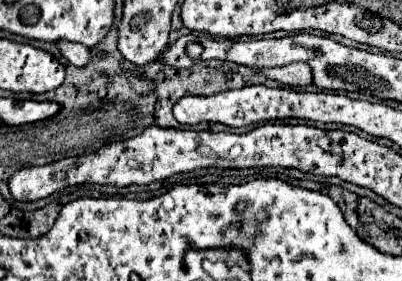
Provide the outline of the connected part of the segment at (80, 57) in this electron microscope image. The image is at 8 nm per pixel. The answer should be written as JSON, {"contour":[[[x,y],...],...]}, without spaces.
{"contour":[[[58,40],[54,42],[60,50],[60,54],[74,66],[84,66],[90,58],[90,50],[82,44],[76,44],[76,42],[66,42],[66,40]]]}

